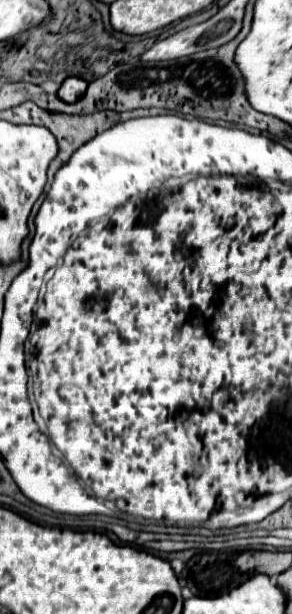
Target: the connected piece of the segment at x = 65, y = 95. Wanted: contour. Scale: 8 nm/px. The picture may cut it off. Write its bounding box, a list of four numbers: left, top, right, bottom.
[58,77,88,103]

